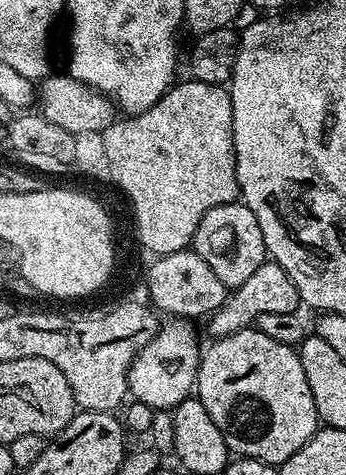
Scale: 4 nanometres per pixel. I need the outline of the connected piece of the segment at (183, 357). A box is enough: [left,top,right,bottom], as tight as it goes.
[127,317,203,411]

